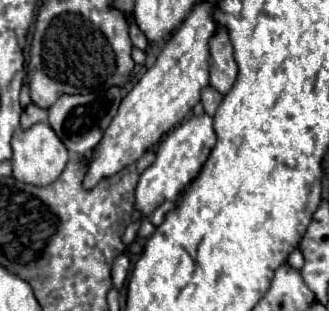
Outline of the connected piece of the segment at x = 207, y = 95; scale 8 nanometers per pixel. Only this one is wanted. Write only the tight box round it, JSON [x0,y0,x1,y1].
[202,85,222,115]

